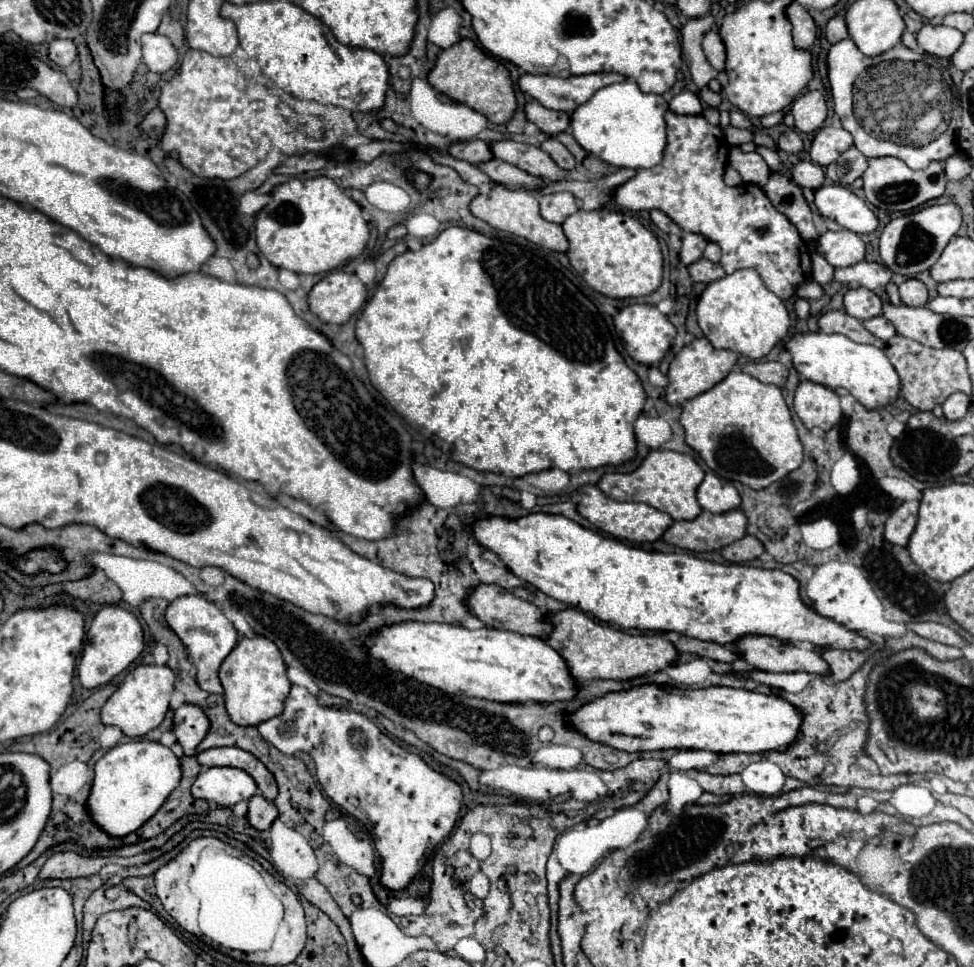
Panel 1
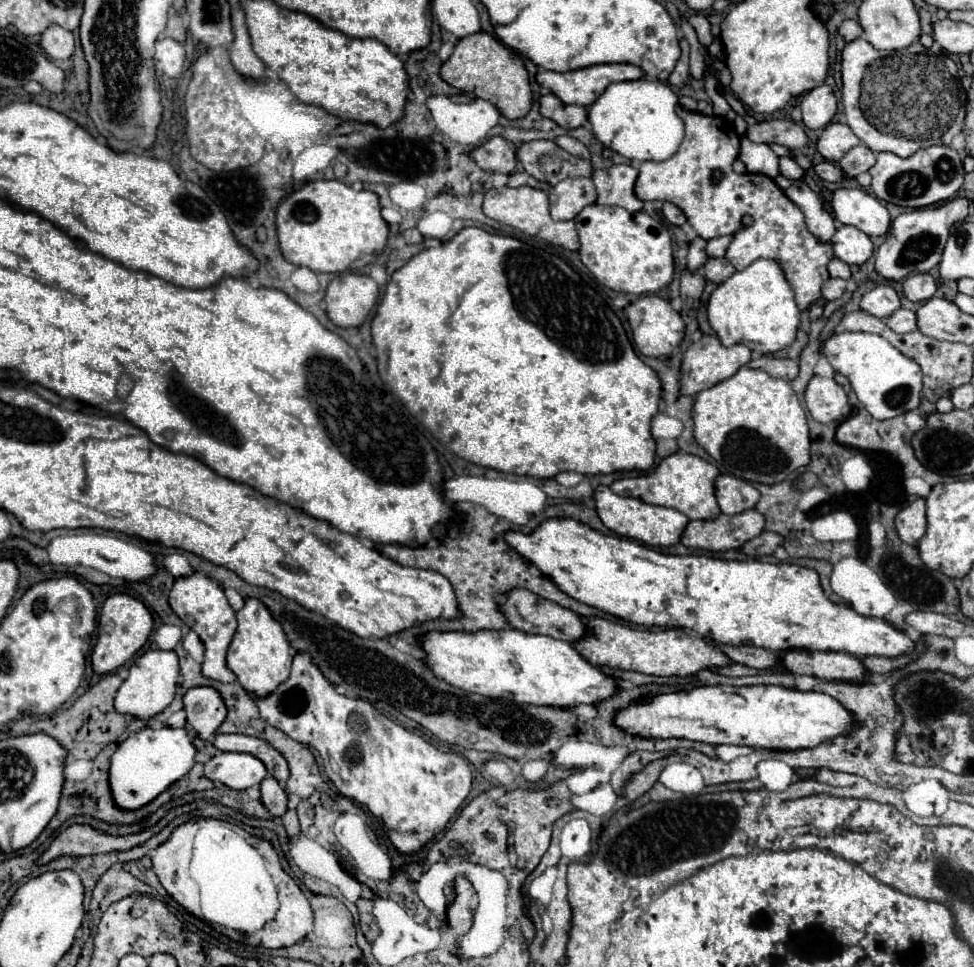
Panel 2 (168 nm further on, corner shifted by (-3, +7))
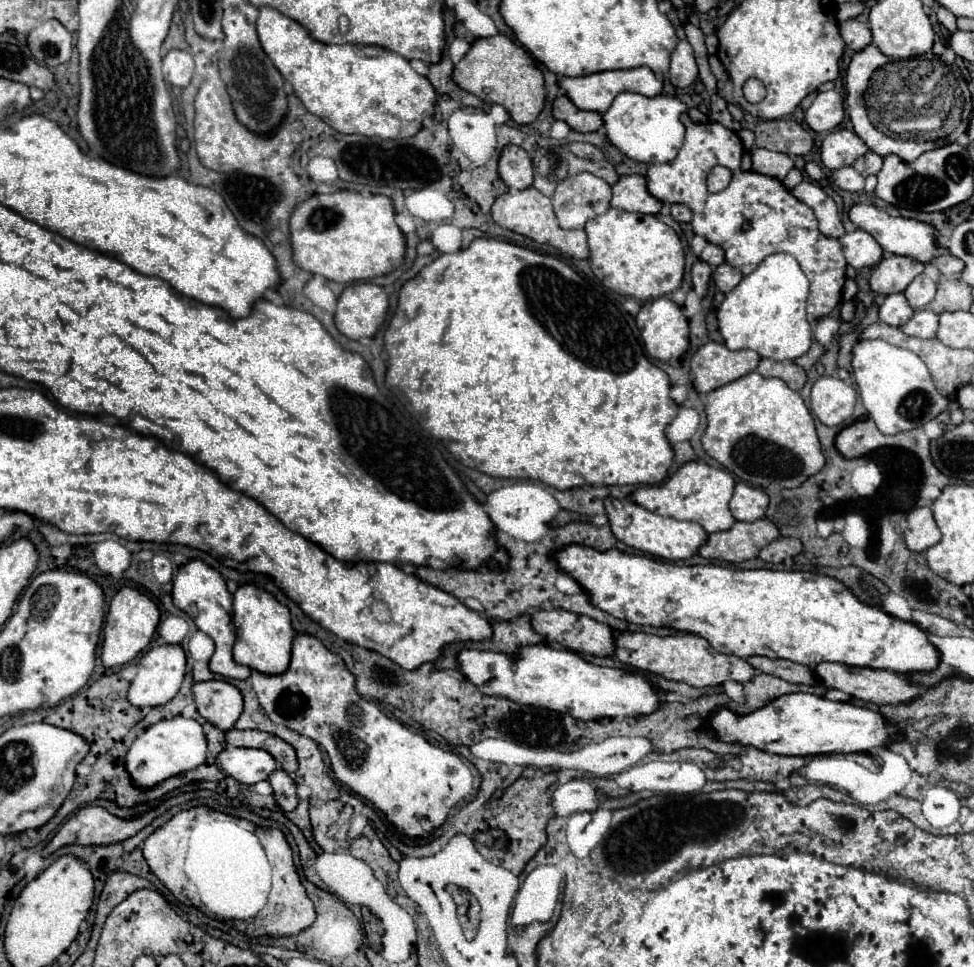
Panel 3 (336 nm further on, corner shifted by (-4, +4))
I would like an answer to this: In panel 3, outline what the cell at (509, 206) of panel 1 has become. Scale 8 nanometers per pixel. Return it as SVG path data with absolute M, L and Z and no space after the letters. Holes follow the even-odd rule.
M534 186L524 188L524 190L510 190L502 196L496 198L496 202L492 204L490 210L494 222L502 228L508 228L512 232L518 232L522 236L528 236L540 244L550 244L554 248L558 248L562 254L572 256L572 258L588 258L588 244L586 244L586 236L584 230L564 230L558 226L558 220L552 212L552 200L548 196L544 196L542 192L538 192Z

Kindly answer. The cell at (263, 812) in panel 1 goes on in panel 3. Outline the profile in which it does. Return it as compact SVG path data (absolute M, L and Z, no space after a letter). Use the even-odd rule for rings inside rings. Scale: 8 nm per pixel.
M276 770L276 772L270 774L268 782L272 784L276 804L278 804L284 812L292 812L292 810L296 808L296 804L298 804L296 784L292 782L292 778L290 778L284 770Z

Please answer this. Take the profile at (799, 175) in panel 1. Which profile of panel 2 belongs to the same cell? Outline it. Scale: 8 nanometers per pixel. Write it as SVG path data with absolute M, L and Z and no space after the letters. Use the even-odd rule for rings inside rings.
M823 161L823 163L815 165L815 167L813 167L813 171L815 171L815 173L817 173L817 177L819 177L819 179L823 179L823 181L837 183L837 181L841 181L841 179L843 179L843 171L841 171L841 167L839 167L839 165L835 165L835 163L831 163L831 161Z

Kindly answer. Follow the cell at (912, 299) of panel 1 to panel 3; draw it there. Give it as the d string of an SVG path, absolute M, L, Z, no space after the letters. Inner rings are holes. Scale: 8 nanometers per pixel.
M920 274L904 290L904 296L906 296L906 300L910 302L910 306L914 310L920 310L920 308L924 308L926 304L930 304L934 300L934 296L936 296L936 284L926 274Z

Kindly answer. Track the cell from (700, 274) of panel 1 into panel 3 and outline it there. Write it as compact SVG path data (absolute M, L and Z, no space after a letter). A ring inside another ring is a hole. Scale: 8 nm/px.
M720 264L714 272L712 272L712 280L714 280L714 284L716 284L716 288L720 290L720 292L724 292L724 294L728 294L740 280L742 280L742 274L734 268L734 266L730 266L730 264Z

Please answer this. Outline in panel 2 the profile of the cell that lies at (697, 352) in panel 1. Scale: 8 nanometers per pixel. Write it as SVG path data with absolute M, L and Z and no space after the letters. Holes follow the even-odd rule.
M703 335L683 355L683 363L681 363L681 393L683 395L697 395L699 391L709 389L709 387L729 379L731 375L735 375L749 361L751 361L751 351L745 345L723 347L717 337Z

